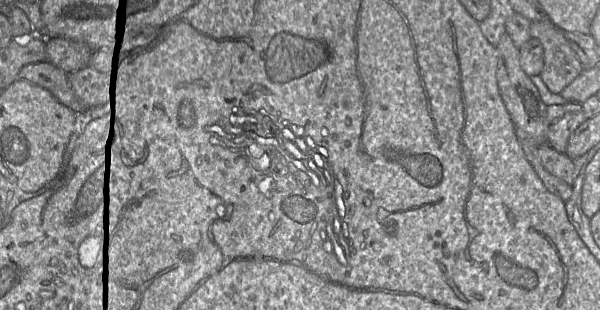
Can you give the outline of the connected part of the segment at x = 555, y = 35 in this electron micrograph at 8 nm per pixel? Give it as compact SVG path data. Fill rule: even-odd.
M550 19L531 22L530 35L541 42L544 50L544 67L539 76L552 93L560 94L583 71L577 54L563 30Z

